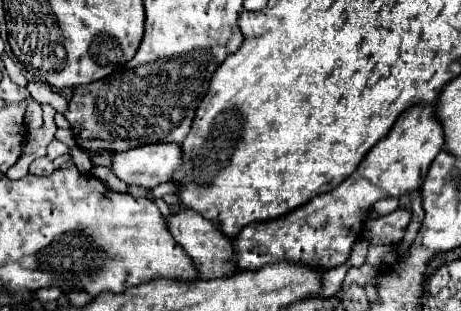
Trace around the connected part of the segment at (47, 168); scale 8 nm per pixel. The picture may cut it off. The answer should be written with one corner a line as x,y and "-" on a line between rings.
36,159
32,165
30,165
30,173
32,175
50,175
54,171
54,165
50,159

